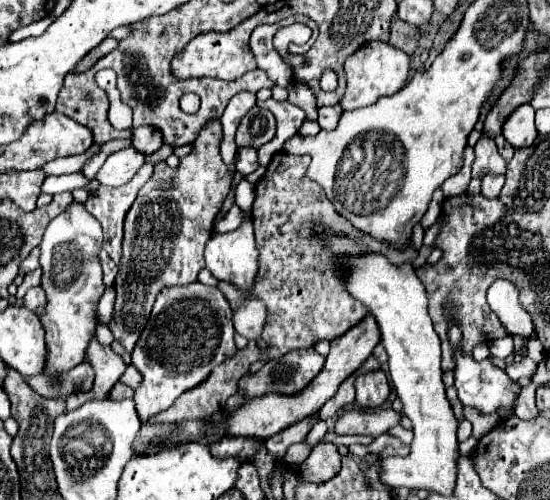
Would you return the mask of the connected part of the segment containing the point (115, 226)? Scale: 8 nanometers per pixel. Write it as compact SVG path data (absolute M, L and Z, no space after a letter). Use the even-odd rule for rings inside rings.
M147 163L145 175L137 175L133 179L133 191L113 191L113 187L101 187L93 191L87 199L87 211L103 225L105 243L99 253L99 261L103 267L105 285L113 285L117 275L117 265L121 259L121 239L123 239L123 217L127 209L133 205L139 189L151 177L153 165Z

